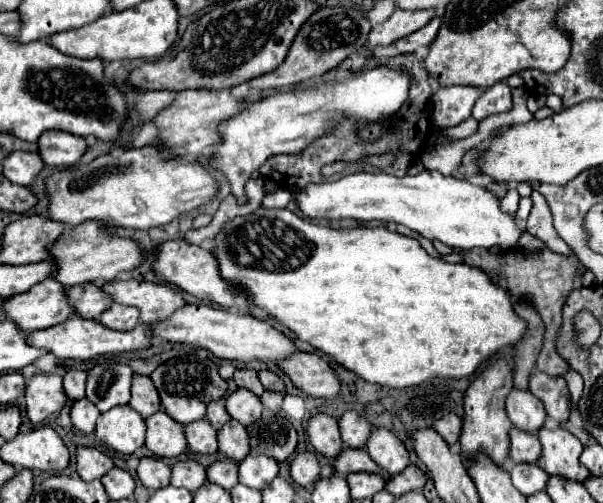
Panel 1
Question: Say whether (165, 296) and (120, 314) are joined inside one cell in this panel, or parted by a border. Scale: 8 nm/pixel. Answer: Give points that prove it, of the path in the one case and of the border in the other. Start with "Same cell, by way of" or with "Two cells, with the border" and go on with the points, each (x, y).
Two cells, with the border (114, 302), (116, 304), (128, 305), (132, 306), (132, 308), (137, 308), (140, 311), (140, 324)

